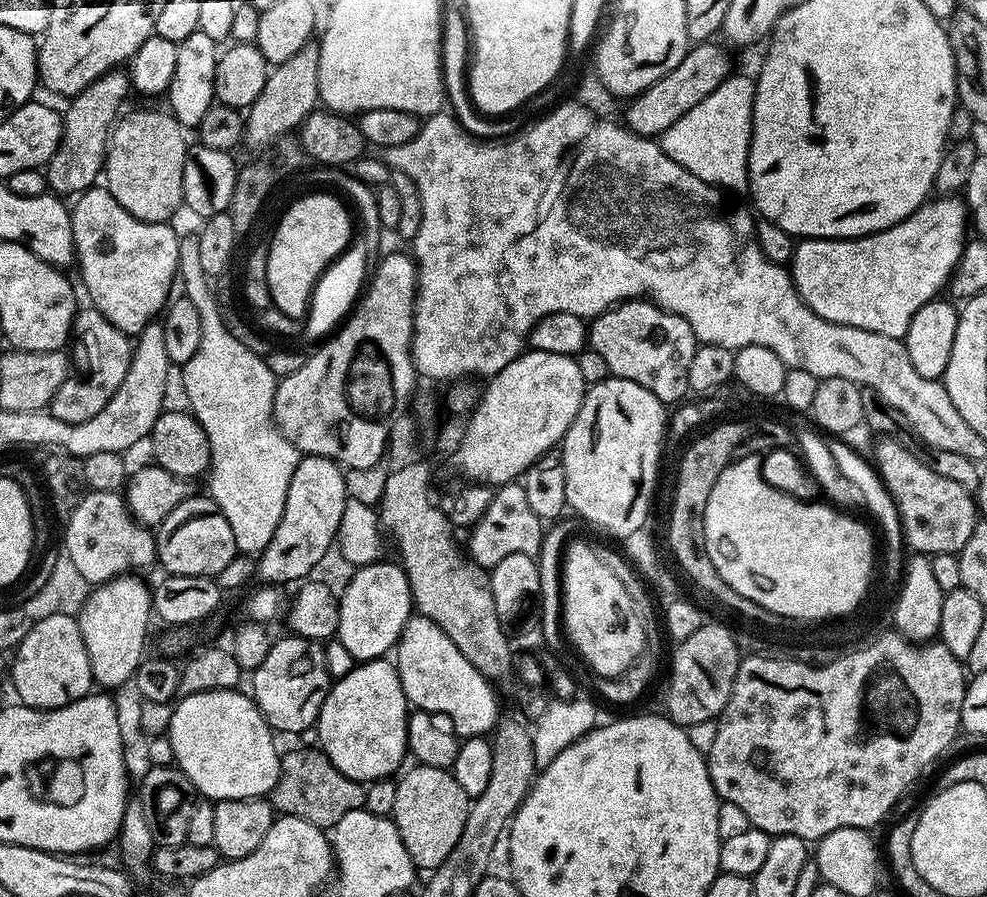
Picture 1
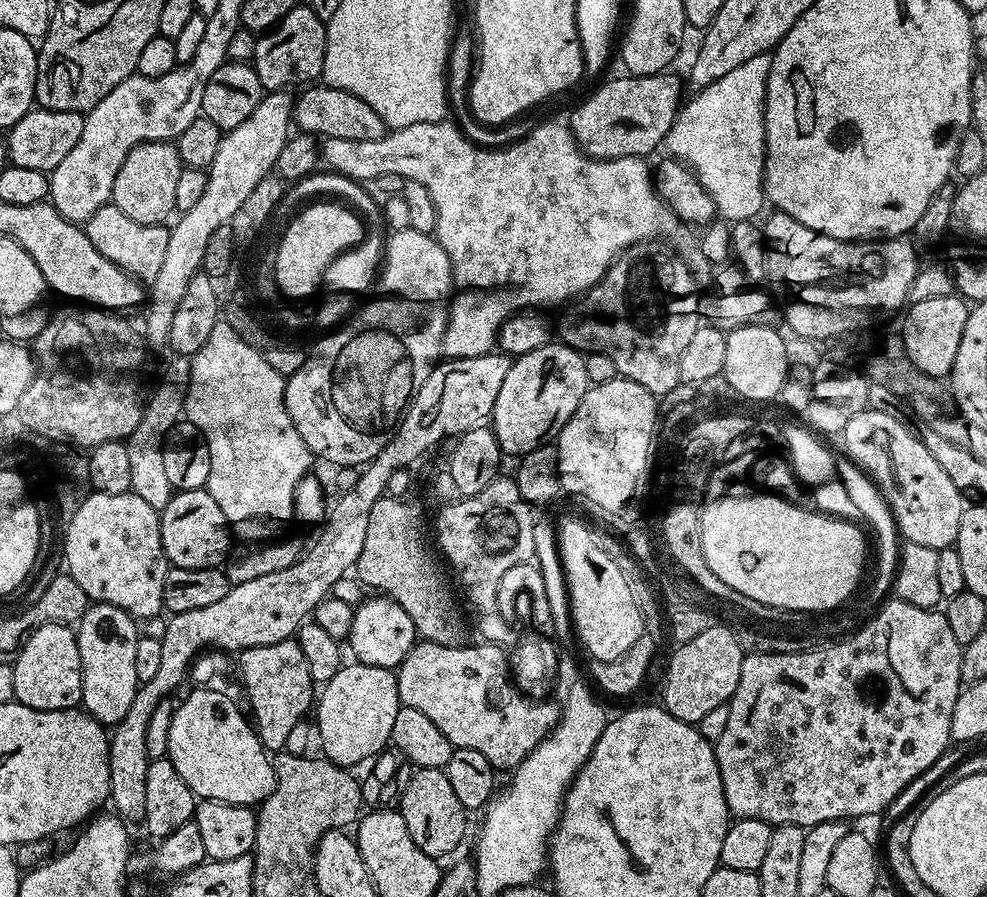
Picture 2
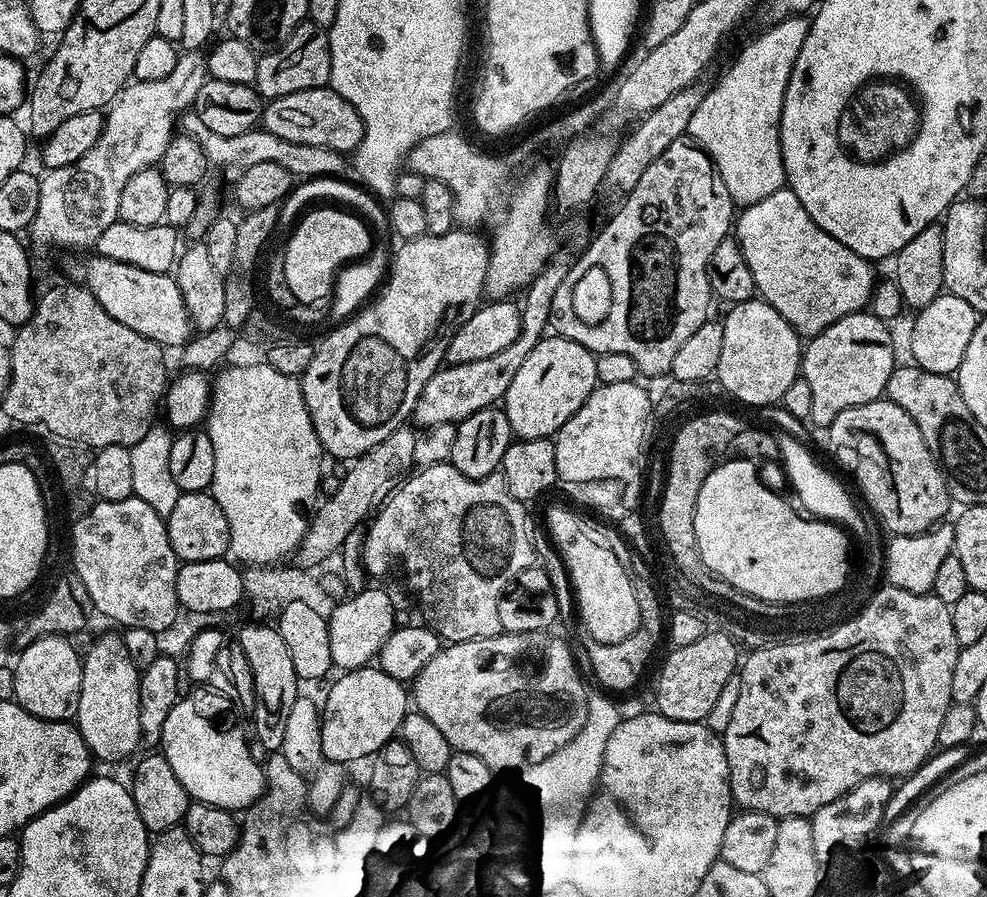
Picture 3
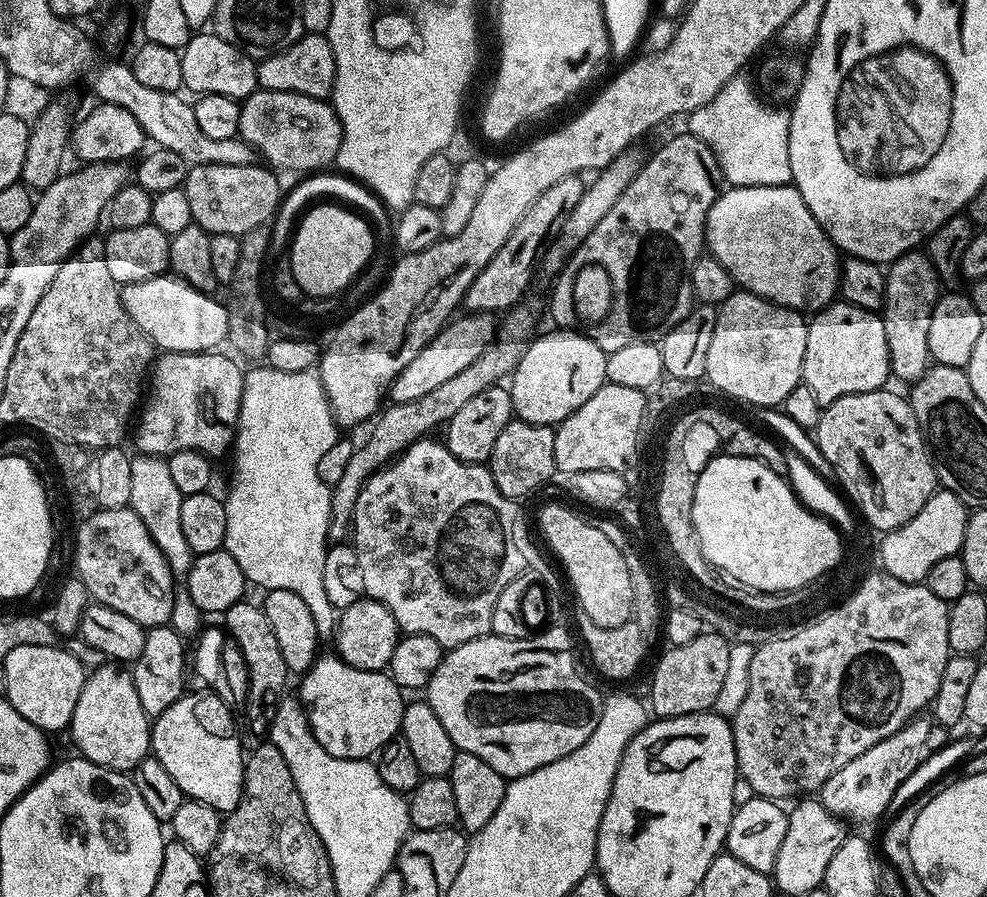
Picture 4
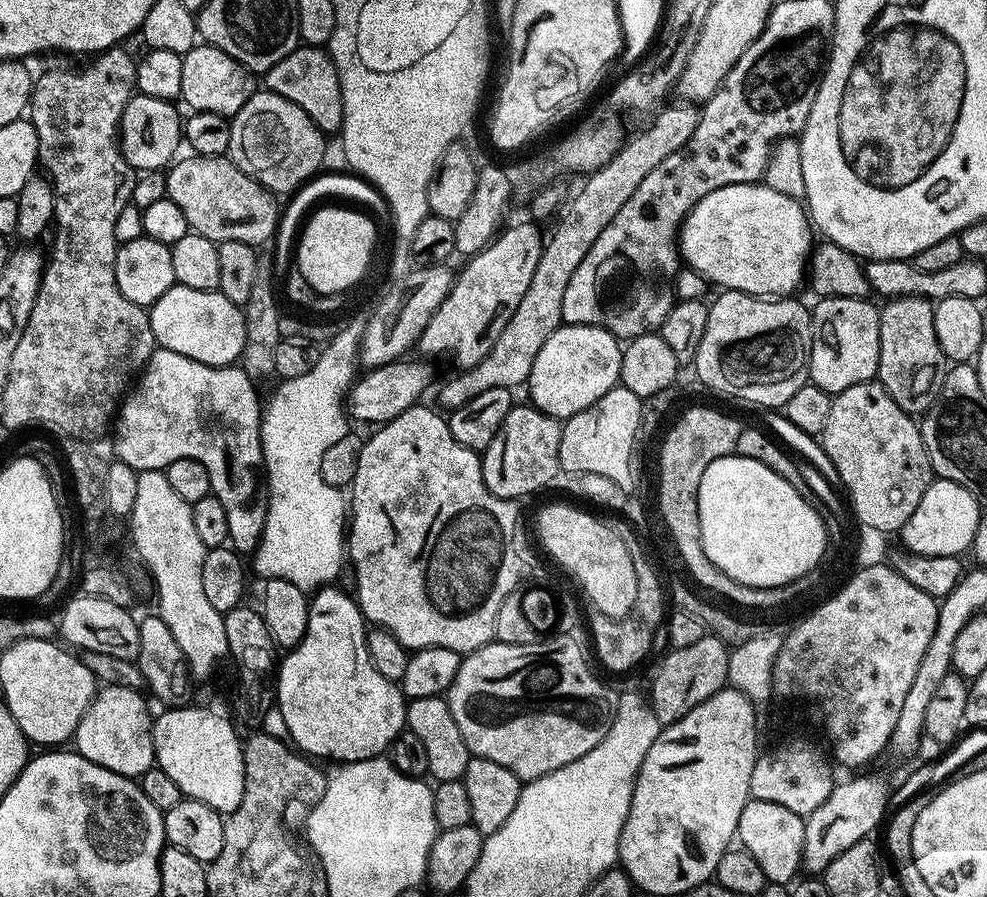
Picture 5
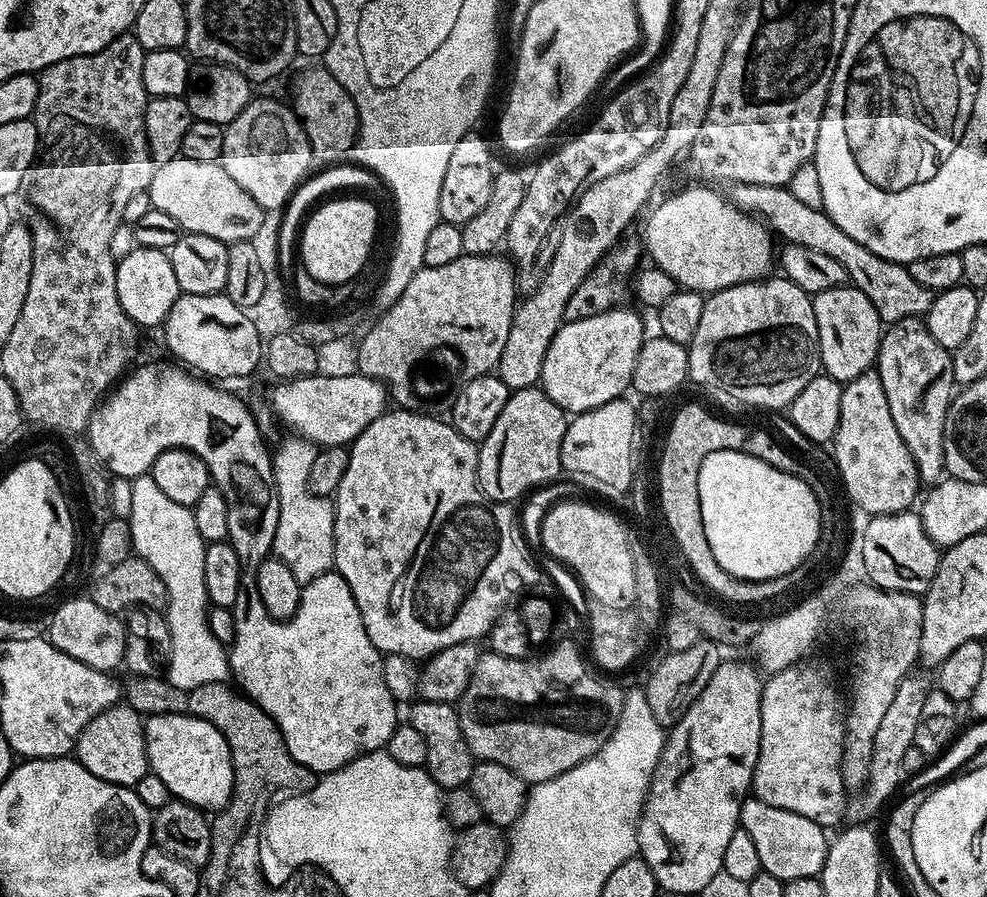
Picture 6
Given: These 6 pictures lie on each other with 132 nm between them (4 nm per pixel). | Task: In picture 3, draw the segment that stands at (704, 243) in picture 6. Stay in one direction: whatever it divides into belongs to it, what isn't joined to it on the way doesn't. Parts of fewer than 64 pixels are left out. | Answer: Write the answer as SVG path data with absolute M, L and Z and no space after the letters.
M785 186L770 194L770 198L762 198L762 202L747 205L741 212L744 213L741 216L739 213L734 220L734 238L740 244L742 258L746 258L746 266L750 266L750 274L754 274L759 299L774 306L774 310L778 310L778 314L782 314L782 318L786 318L801 337L817 336L826 330L826 326L838 322L838 318L863 312L869 307L872 287L878 279L878 273L872 269L873 261L854 254L850 246L842 246L831 232L818 227L810 214L806 214L806 206L798 202L798 194Z

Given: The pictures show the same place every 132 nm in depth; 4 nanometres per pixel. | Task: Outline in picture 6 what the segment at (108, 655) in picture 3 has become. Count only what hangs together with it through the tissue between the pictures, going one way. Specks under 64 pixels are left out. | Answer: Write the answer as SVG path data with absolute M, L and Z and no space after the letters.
M121 702L113 708L102 710L102 714L98 714L98 718L91 720L82 730L74 749L75 759L86 766L90 774L106 782L134 786L138 778L142 778L150 770L144 725L141 713L128 707L127 703Z

